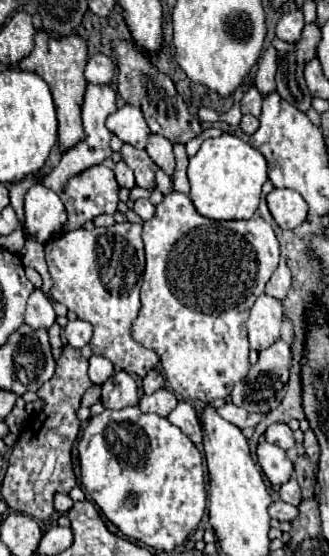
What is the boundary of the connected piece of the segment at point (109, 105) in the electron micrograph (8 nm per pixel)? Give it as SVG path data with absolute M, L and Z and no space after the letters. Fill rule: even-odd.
M87 84L87 92L85 92L85 102L83 102L83 130L85 130L85 138L79 140L73 148L69 148L59 166L53 168L45 178L43 184L51 190L63 190L63 182L67 178L71 178L71 174L79 174L79 170L85 170L87 166L95 166L101 164L107 156L111 156L111 148L109 148L109 140L111 140L111 132L105 128L105 120L109 114L113 114L117 110L115 106L115 92L109 86L95 86L95 84Z

